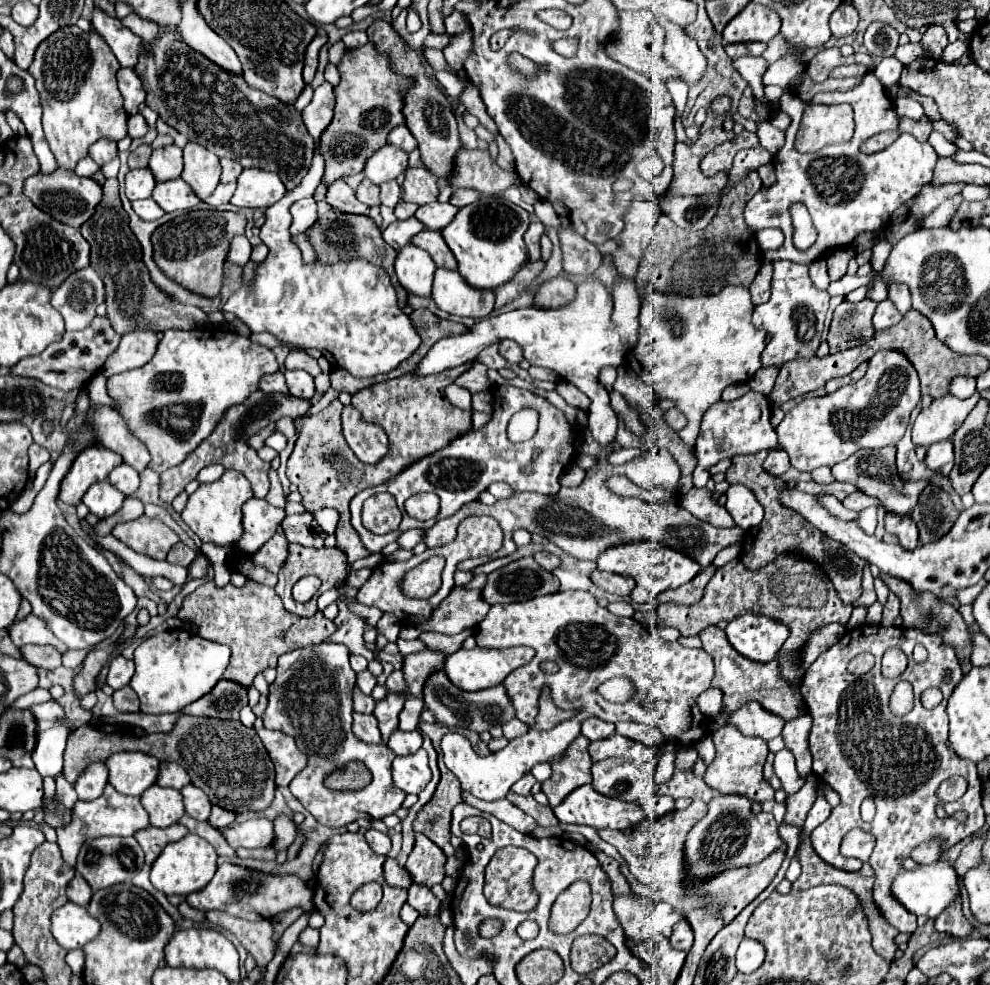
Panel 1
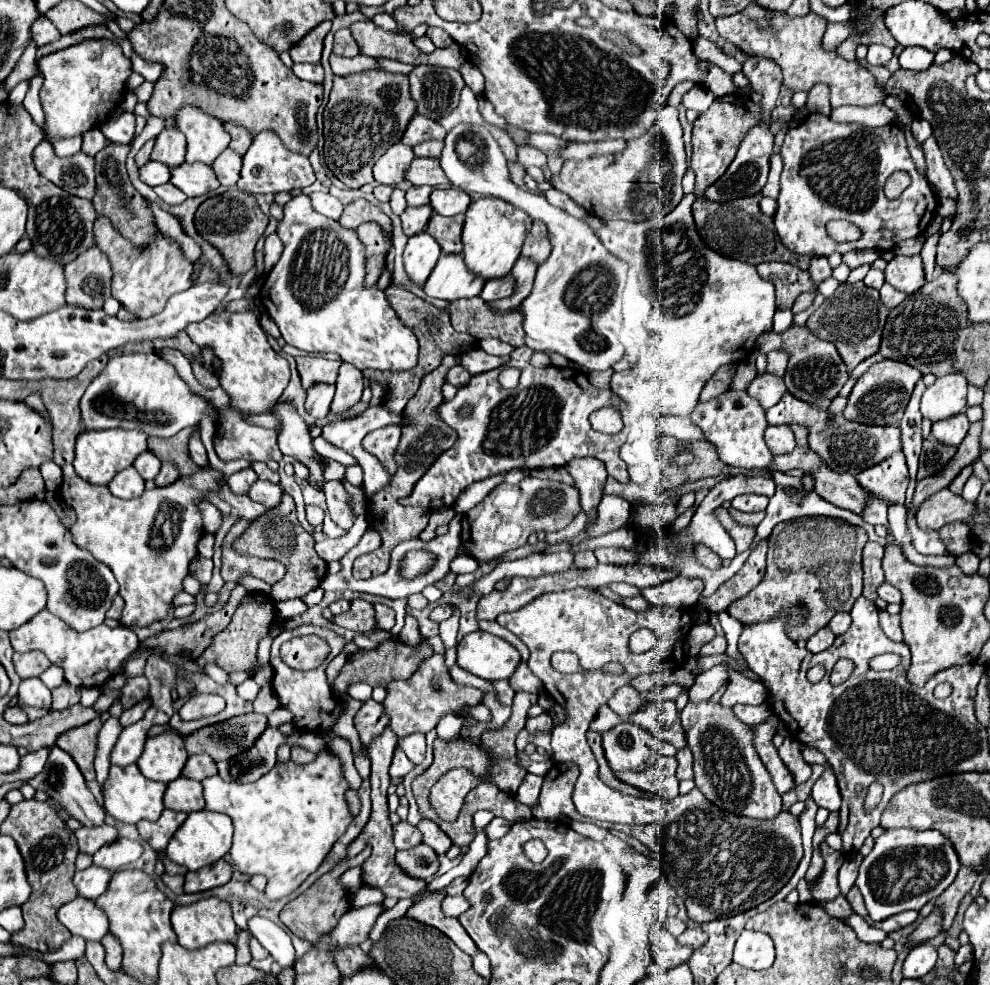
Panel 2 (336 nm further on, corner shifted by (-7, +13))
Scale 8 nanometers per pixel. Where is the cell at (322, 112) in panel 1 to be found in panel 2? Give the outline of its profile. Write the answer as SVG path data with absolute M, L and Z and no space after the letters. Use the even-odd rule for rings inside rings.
M293 64L291 70L301 80L323 82L323 66L321 64Z

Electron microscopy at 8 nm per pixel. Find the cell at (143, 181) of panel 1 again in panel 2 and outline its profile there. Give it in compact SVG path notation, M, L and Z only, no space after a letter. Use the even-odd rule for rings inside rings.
M151 160L145 168L141 168L139 174L141 174L141 180L143 180L147 186L165 184L165 182L169 182L169 178L171 178L169 166L165 166L165 164L161 164L161 162L153 162L153 160Z

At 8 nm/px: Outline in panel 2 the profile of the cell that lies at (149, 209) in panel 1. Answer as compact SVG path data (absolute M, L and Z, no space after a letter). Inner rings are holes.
M161 184L161 186L157 186L155 188L155 192L157 192L157 196L163 200L163 202L167 202L167 204L181 204L181 202L185 202L187 200L187 196L177 188L177 186L173 186L173 184Z

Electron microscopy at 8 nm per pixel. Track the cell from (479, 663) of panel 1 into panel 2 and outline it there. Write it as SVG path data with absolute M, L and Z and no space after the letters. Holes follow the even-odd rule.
M471 632L457 644L457 664L463 670L483 680L507 680L521 662L521 654L507 640L487 634Z

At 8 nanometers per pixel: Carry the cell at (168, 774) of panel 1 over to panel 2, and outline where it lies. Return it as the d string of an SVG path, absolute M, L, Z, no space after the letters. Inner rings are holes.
M207 754L189 756L189 760L187 760L185 768L183 768L183 776L191 778L191 780L203 780L203 778L215 776L215 774L217 774L217 766Z

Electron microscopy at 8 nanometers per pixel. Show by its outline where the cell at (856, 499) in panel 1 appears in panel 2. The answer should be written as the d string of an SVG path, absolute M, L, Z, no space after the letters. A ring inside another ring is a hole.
M895 452L879 464L859 472L857 480L863 488L869 488L869 492L877 492L877 496L885 496L885 500L903 504L909 484L909 472L903 452Z

